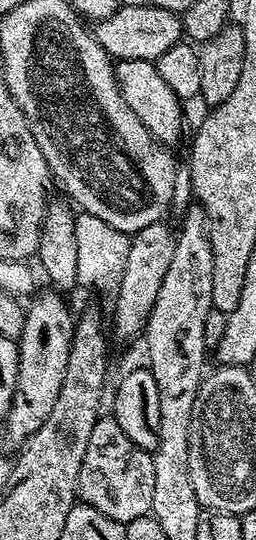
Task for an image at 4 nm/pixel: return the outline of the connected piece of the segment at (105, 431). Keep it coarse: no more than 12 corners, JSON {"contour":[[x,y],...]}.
{"contour":[[111,414],[91,430],[80,503],[130,524],[150,515],[154,453]]}

